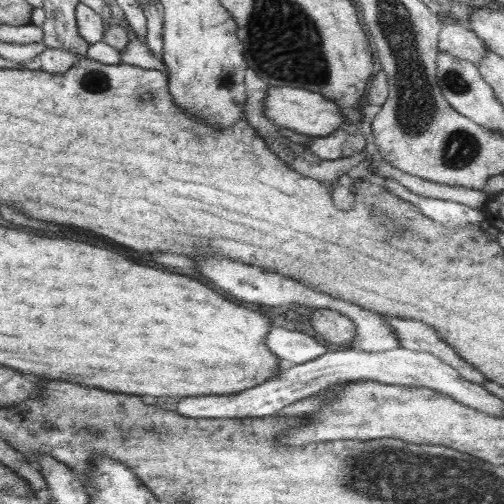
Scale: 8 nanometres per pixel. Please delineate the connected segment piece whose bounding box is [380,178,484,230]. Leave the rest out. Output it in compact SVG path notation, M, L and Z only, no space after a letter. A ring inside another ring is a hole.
M385 178L380 182L389 192L409 202L418 208L424 216L439 222L448 230L457 230L465 224L479 225L484 219L481 209L470 208L465 204L458 204L458 202L450 202L449 200L417 196L392 178Z

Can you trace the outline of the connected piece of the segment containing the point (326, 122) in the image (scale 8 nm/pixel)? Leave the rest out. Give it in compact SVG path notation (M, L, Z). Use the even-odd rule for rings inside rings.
M291 85L266 88L265 115L281 129L290 129L300 135L308 137L324 137L336 130L342 130L340 126L345 123L338 105L333 100L328 100L319 92L310 92L305 88L294 88Z

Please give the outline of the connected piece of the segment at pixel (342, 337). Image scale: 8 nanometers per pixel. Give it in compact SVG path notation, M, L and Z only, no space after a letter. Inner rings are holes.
M332 309L312 310L310 324L318 335L323 335L331 348L341 348L343 345L353 344L356 339L356 325L344 314Z

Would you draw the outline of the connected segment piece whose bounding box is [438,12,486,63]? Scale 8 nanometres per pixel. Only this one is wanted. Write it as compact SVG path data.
M444 13L444 19L439 20L441 31L439 34L439 50L447 52L460 60L478 62L483 60L485 55L485 44L468 27L452 19L453 15Z

